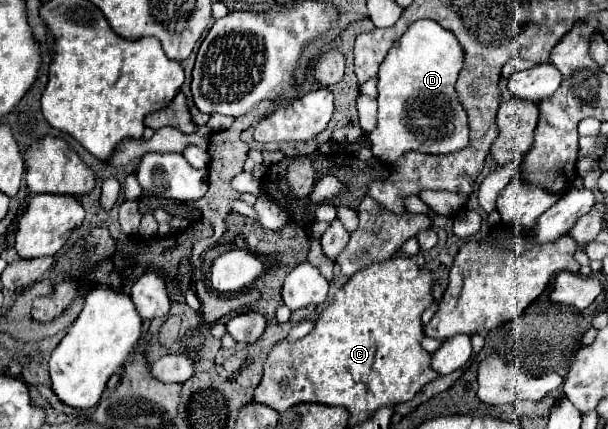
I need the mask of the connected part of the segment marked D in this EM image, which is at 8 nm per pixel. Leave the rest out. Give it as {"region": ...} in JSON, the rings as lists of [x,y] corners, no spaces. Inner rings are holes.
{"region":[[[433,19],[415,21],[389,49],[379,67],[377,127],[369,133],[373,155],[385,163],[407,151],[453,153],[467,145],[469,127],[465,111],[455,111],[455,81],[465,63],[457,39]]]}

